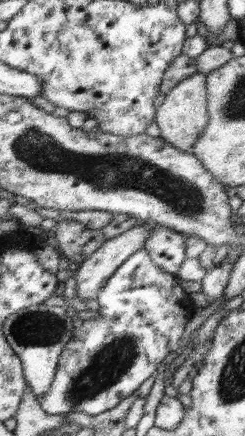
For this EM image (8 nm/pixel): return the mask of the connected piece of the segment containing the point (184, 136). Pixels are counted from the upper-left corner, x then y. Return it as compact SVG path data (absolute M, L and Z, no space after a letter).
M202 73L191 75L174 86L157 109L156 124L160 127L160 137L170 146L189 152L208 125L207 100L206 76Z

